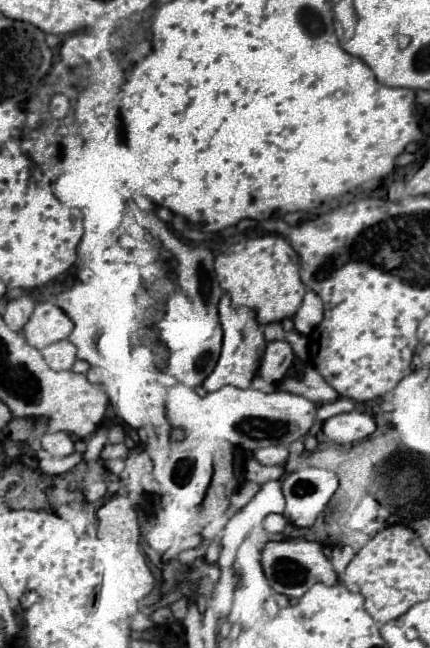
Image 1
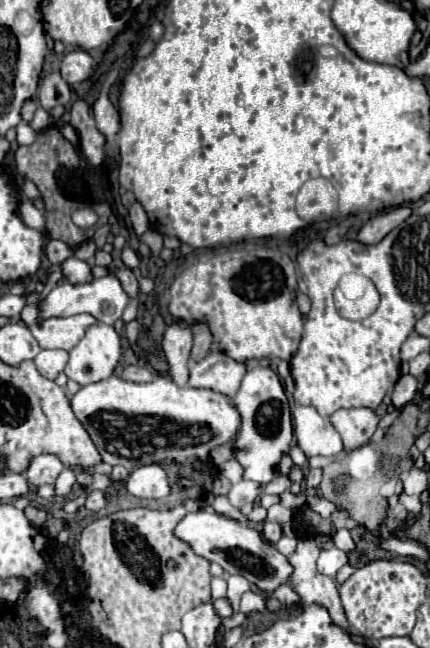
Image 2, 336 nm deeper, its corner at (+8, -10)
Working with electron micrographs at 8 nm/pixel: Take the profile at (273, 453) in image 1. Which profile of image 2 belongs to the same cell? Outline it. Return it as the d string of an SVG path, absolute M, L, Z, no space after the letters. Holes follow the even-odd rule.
M240 480L238 484L234 484L228 492L228 500L232 502L232 506L240 508L242 504L250 504L254 502L264 490L264 484L260 482L252 482L252 480Z

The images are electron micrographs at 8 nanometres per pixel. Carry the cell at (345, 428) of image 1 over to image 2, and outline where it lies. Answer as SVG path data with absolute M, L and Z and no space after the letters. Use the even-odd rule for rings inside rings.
M296 406L292 412L294 436L300 450L310 456L336 456L344 450L340 434L312 406Z

